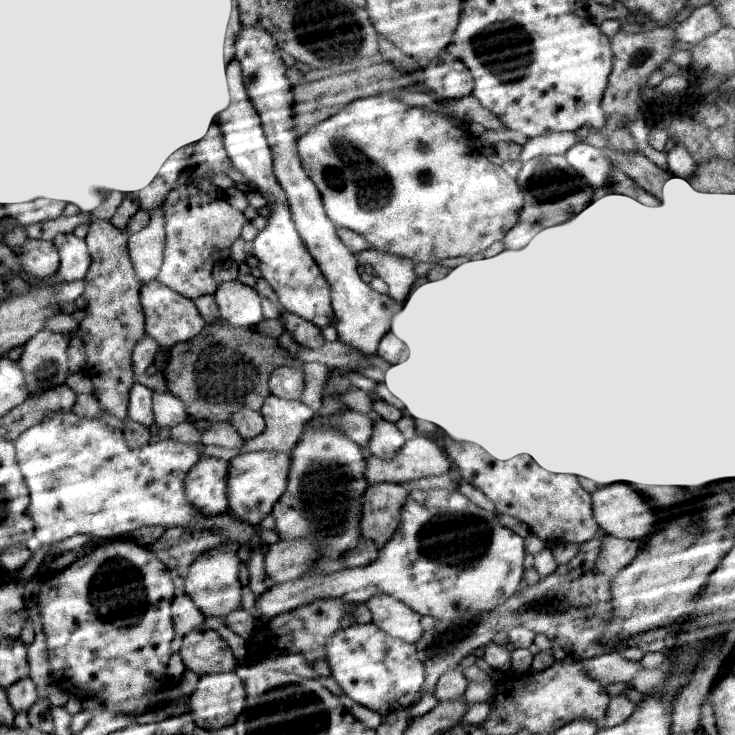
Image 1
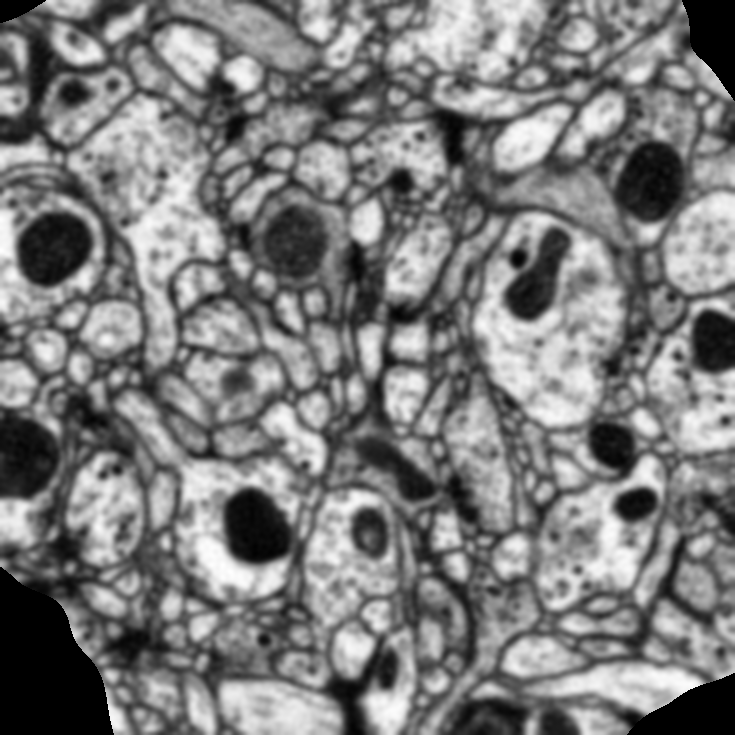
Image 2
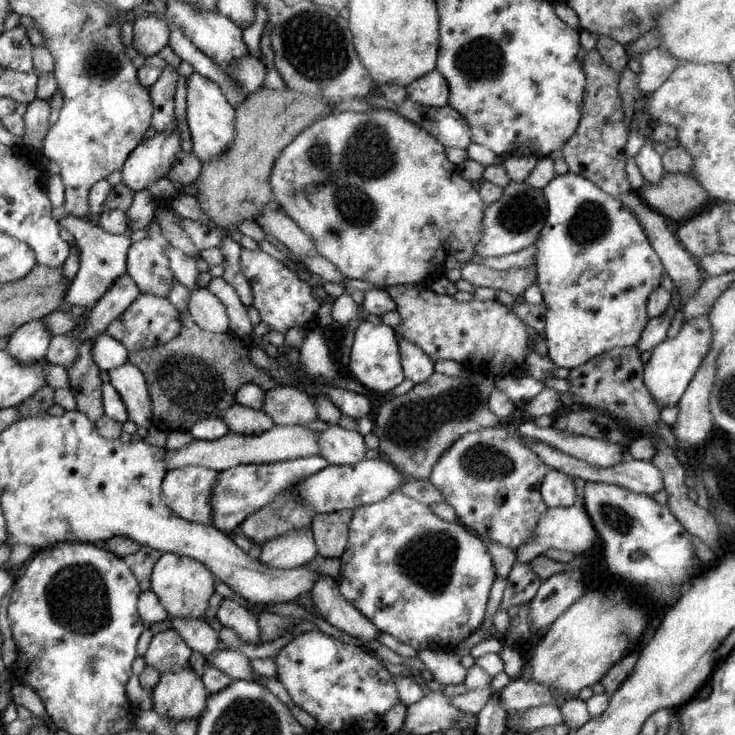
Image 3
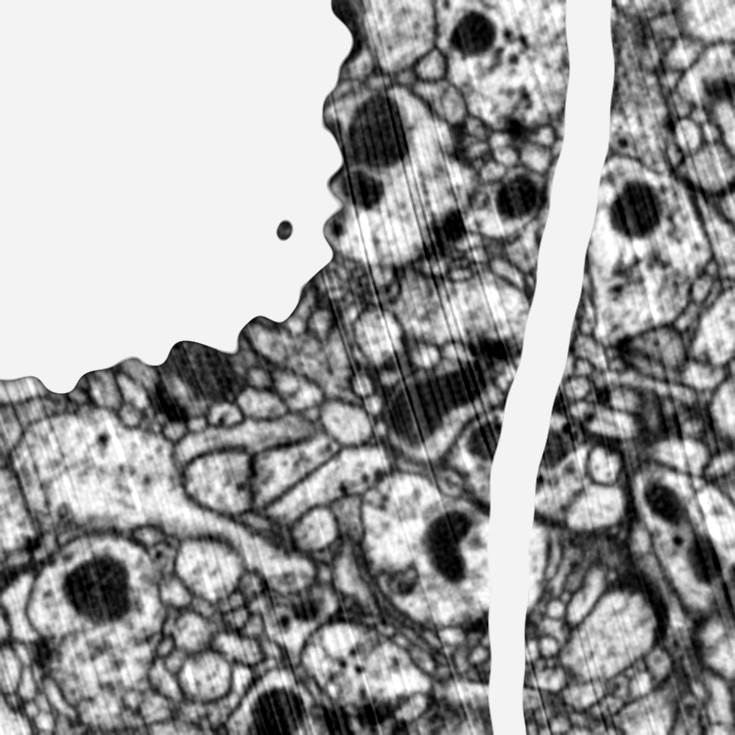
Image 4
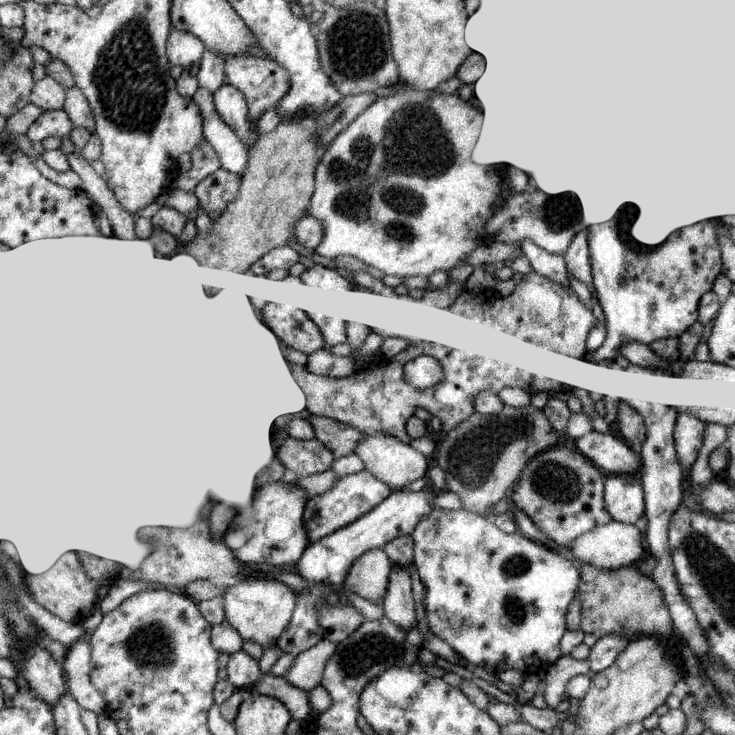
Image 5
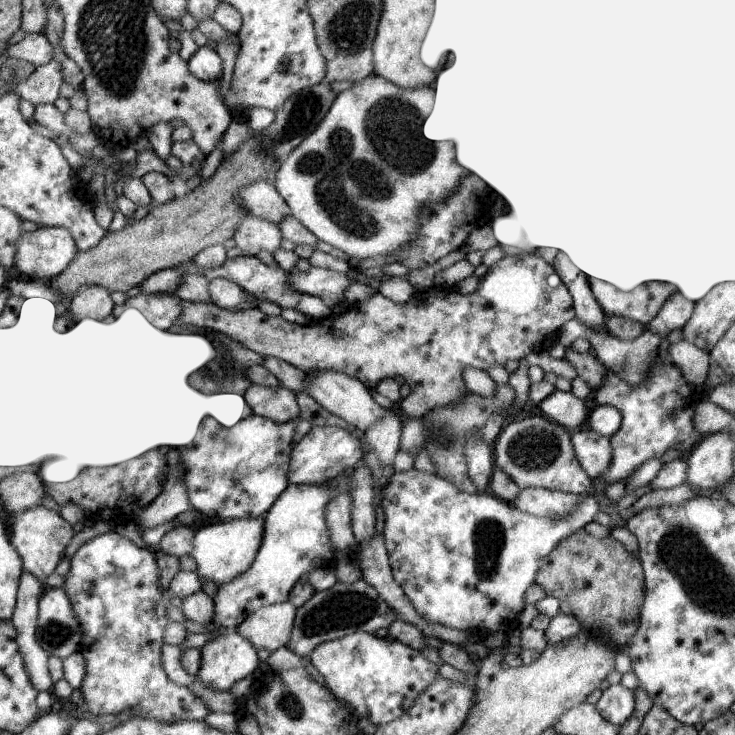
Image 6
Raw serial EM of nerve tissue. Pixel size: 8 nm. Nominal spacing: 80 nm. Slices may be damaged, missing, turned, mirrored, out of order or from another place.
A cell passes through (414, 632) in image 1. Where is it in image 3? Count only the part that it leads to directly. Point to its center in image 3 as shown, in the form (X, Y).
(330, 605)

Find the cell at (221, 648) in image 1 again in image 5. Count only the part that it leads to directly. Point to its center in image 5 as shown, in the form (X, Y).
(243, 670)

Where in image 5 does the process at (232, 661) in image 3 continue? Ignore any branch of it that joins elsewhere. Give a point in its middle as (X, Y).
(299, 702)

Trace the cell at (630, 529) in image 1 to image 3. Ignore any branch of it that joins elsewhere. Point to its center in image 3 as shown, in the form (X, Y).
(570, 529)

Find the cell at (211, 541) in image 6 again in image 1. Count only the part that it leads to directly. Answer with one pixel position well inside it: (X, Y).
(215, 583)

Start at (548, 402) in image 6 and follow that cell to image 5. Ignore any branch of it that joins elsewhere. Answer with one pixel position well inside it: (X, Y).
(610, 456)

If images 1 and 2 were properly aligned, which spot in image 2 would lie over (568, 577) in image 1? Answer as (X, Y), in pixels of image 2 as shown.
(272, 641)

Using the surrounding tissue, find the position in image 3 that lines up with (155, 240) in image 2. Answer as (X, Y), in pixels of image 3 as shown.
(123, 507)

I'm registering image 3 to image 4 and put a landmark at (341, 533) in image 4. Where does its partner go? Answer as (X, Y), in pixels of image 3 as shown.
(322, 549)

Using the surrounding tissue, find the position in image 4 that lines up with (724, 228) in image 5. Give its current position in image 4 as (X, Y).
(721, 222)

